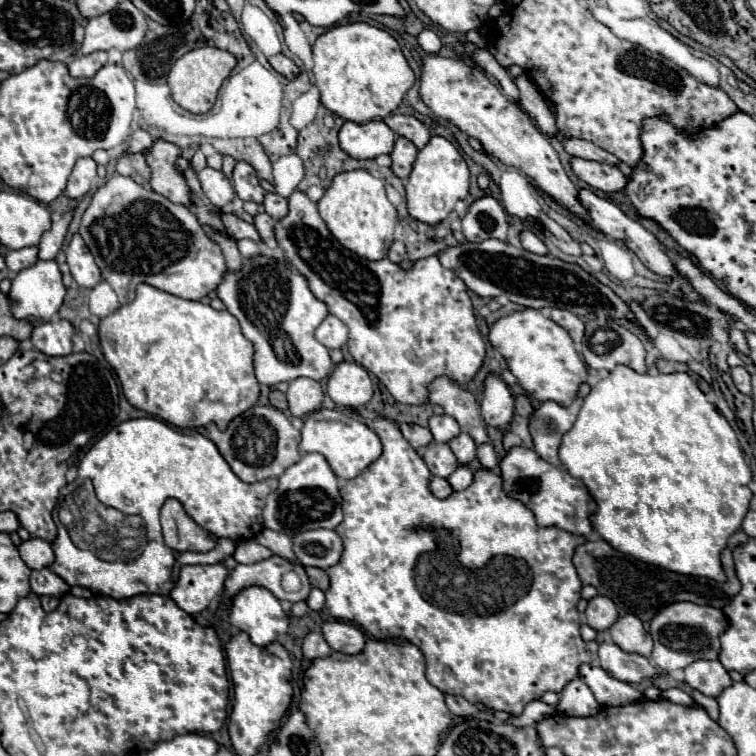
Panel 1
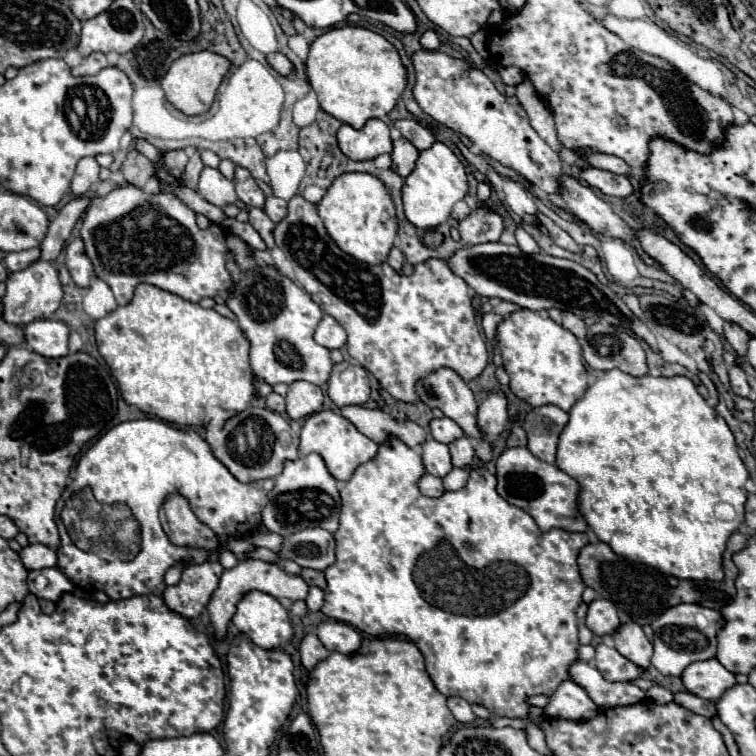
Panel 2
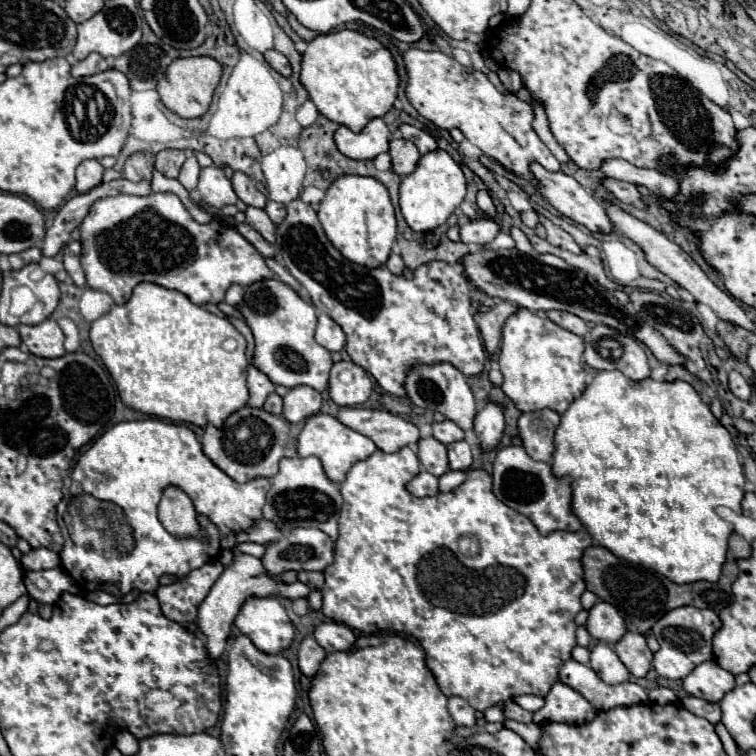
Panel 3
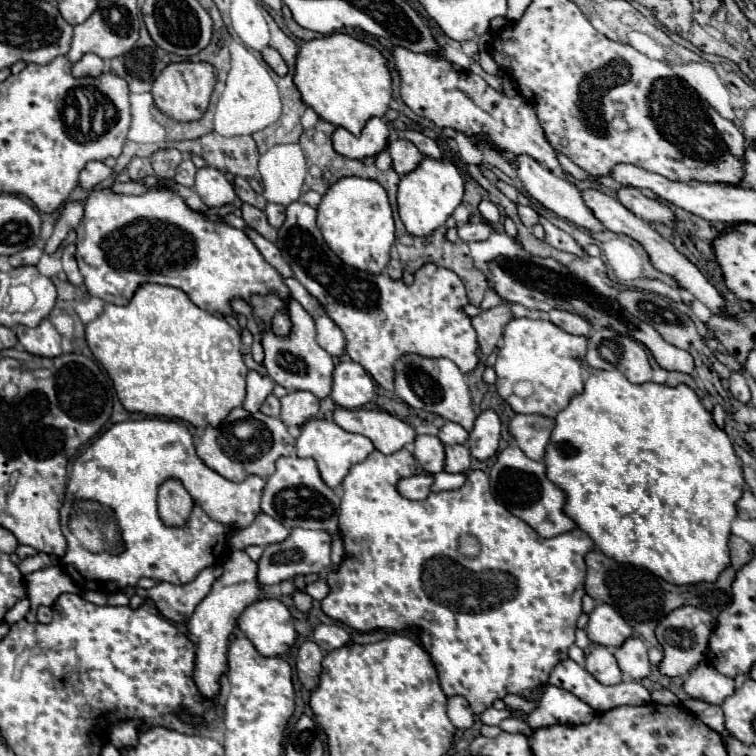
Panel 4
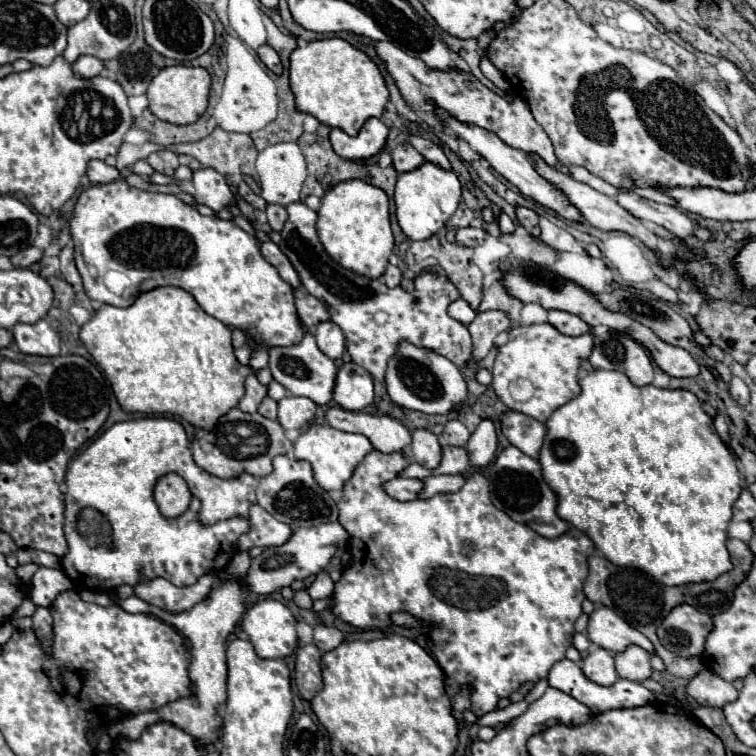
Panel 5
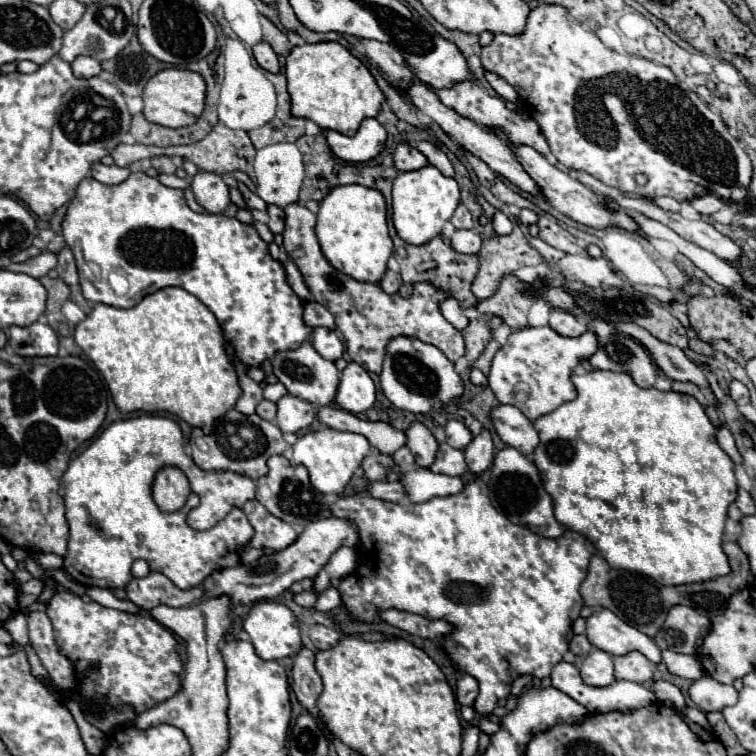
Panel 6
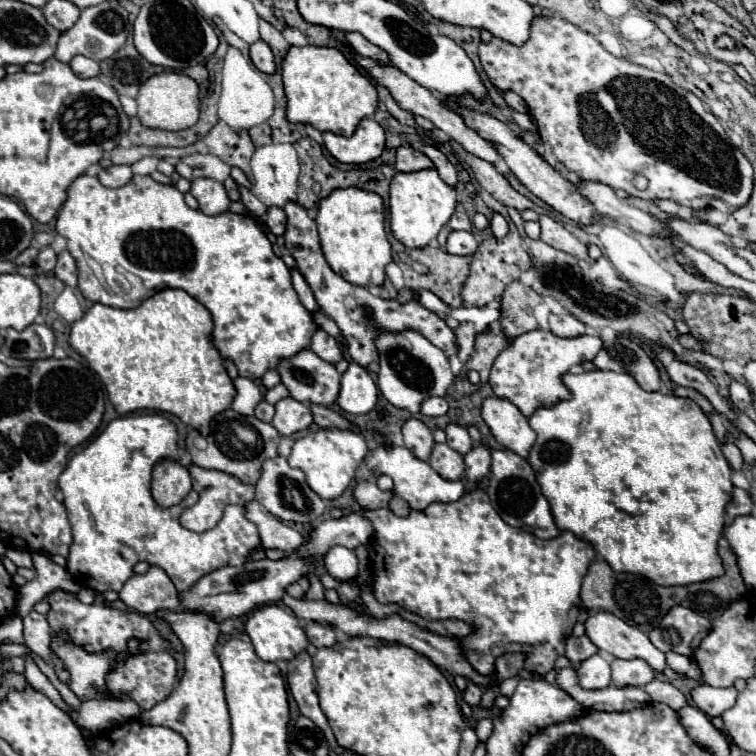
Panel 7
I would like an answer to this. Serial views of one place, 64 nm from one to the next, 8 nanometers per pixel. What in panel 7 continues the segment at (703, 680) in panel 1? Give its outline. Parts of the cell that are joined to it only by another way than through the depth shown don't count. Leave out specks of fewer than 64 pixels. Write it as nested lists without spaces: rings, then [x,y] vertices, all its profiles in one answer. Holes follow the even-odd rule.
[[[700,684],[692,690],[692,700],[694,704],[708,716],[720,716],[724,710],[734,706],[738,692],[734,686],[728,688],[714,688],[710,684]]]

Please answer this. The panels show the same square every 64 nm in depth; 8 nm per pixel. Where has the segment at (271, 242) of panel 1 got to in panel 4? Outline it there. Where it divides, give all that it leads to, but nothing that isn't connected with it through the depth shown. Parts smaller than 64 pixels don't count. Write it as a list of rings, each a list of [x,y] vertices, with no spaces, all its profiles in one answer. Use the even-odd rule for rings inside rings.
[[[242,204],[242,218],[244,218],[244,222],[250,228],[254,228],[256,232],[260,232],[266,240],[276,242],[276,236],[278,236],[276,234],[276,228],[272,228],[268,224],[268,218],[266,218],[266,214],[262,210],[258,210],[258,208],[250,206],[250,204]]]

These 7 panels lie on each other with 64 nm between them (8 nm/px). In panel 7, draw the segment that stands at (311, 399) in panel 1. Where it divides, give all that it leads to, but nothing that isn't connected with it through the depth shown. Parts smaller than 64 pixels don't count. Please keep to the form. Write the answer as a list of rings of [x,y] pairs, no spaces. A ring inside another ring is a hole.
[[[284,398],[276,404],[276,414],[272,420],[272,426],[282,434],[282,436],[292,436],[300,430],[306,430],[312,424],[312,412],[310,404],[298,402],[294,398]]]

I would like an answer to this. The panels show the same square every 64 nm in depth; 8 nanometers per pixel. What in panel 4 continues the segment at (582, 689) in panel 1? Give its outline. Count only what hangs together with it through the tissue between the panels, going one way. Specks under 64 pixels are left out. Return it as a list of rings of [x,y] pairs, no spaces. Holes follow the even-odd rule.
[[[548,686],[544,696],[540,698],[540,708],[536,708],[532,714],[528,714],[528,724],[532,728],[542,728],[550,724],[588,724],[594,718],[594,710],[574,696],[572,692],[566,692],[558,686]]]

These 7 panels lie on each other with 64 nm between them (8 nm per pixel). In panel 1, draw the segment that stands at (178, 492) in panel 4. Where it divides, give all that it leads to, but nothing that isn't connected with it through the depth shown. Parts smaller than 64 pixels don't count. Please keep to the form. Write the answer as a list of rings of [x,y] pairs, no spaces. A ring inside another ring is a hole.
[[[168,500],[160,512],[164,542],[174,552],[210,552],[216,538],[200,528],[178,500]]]

